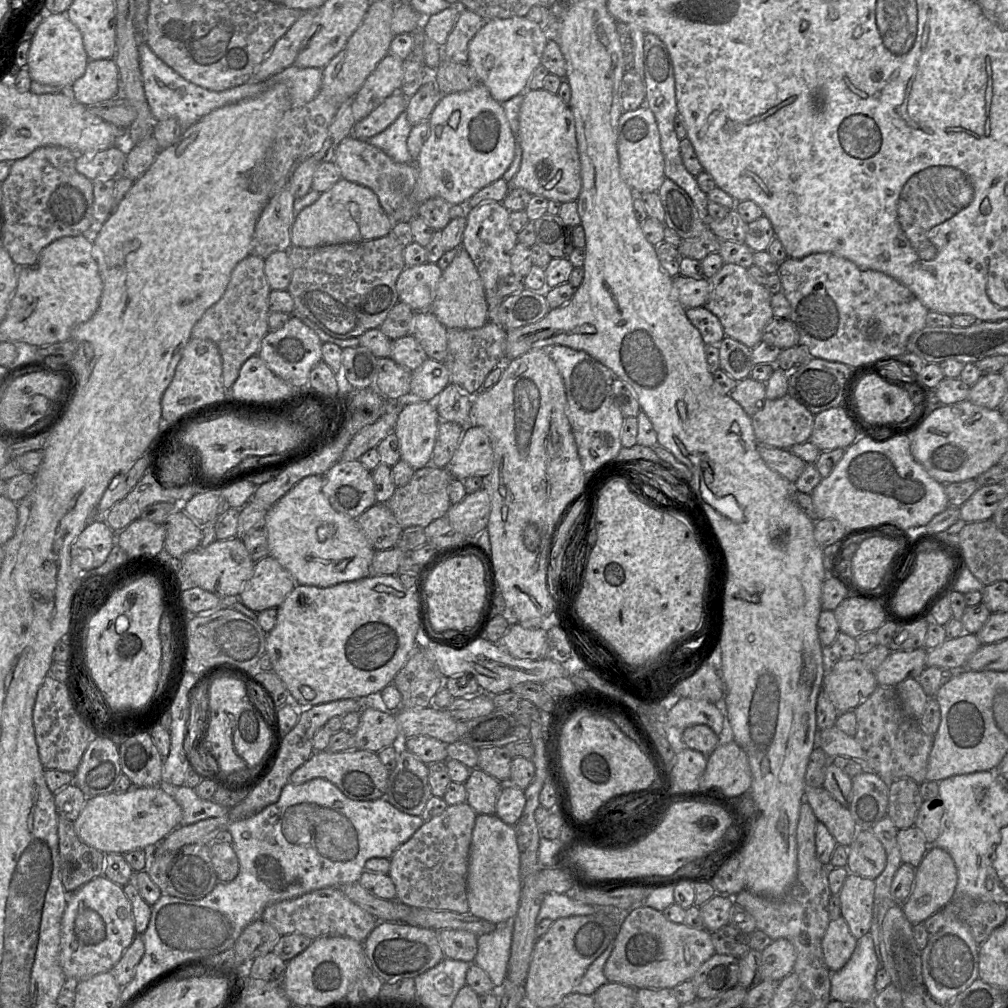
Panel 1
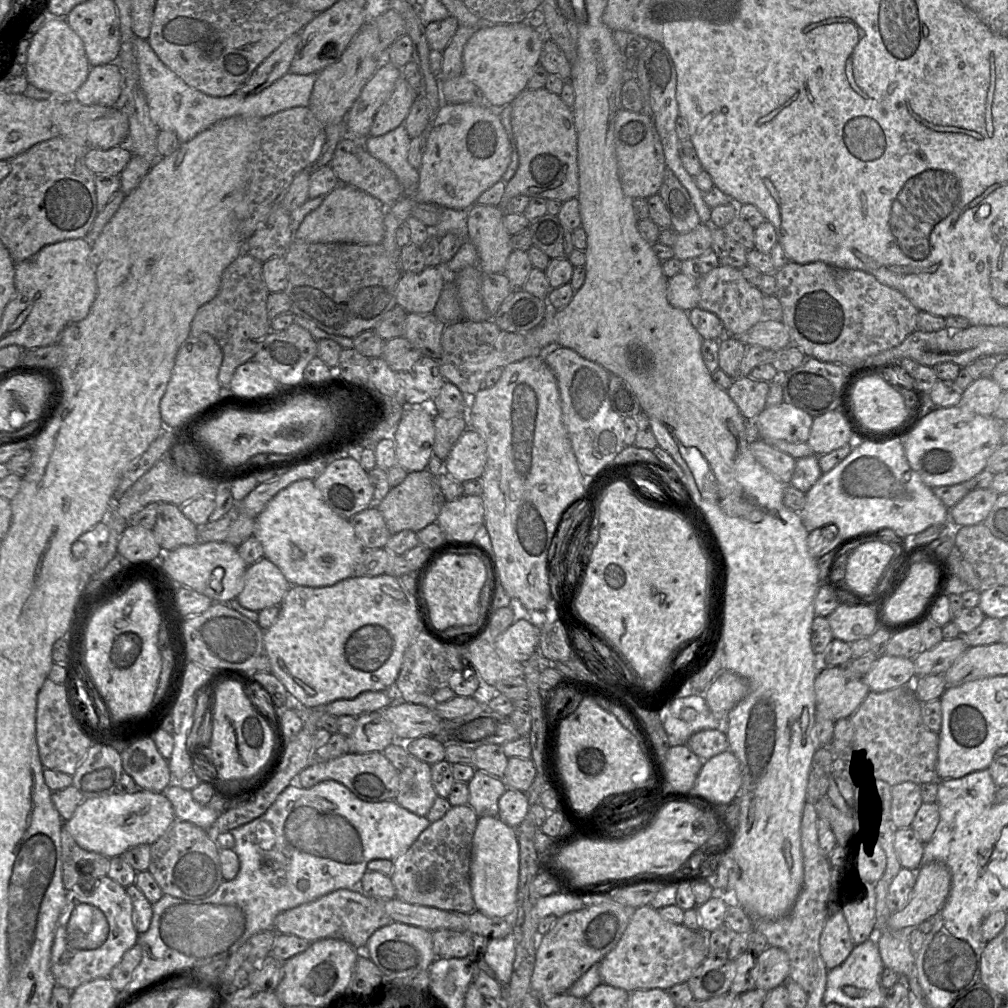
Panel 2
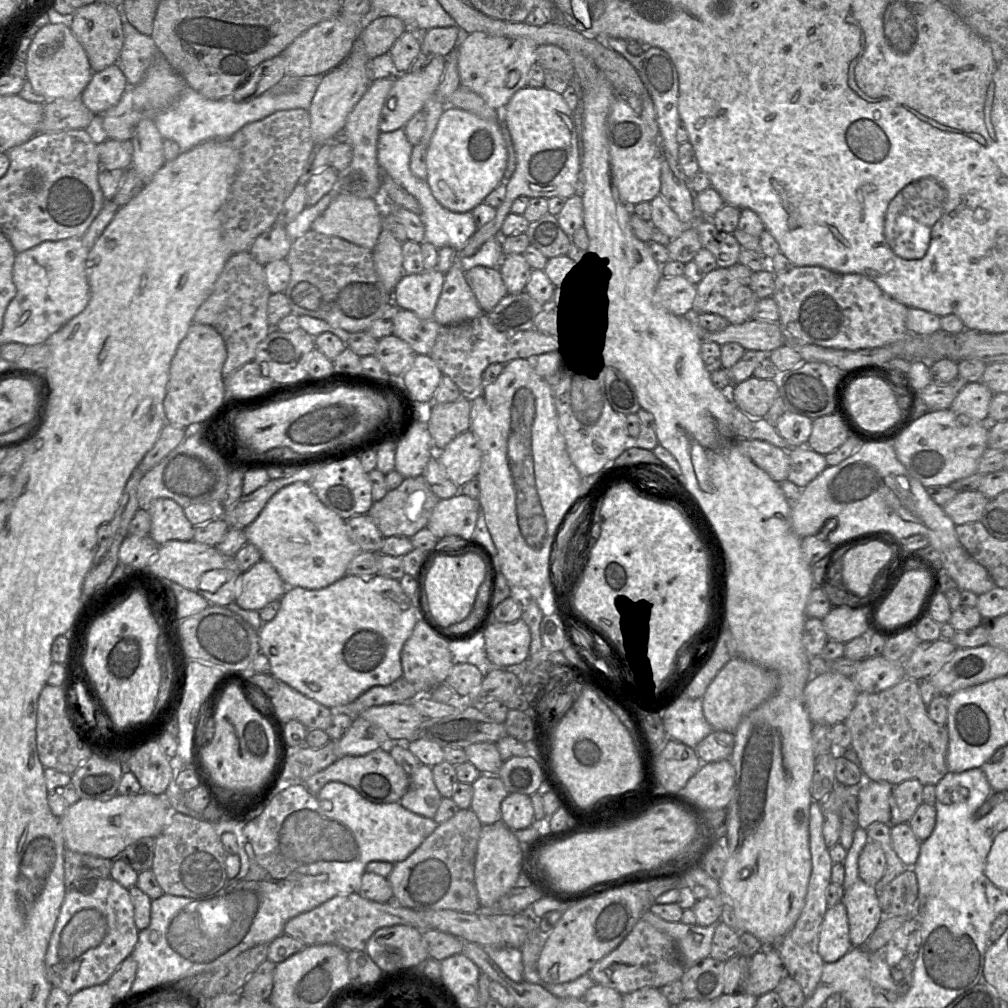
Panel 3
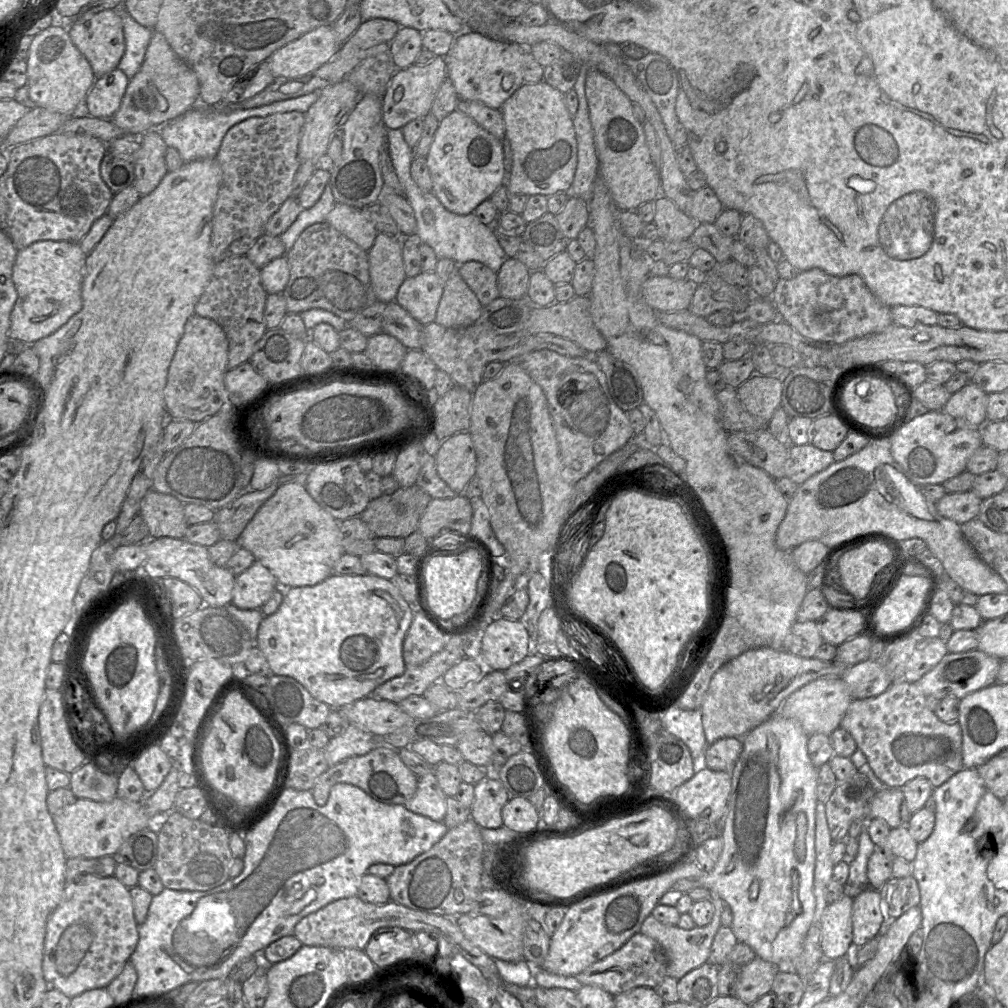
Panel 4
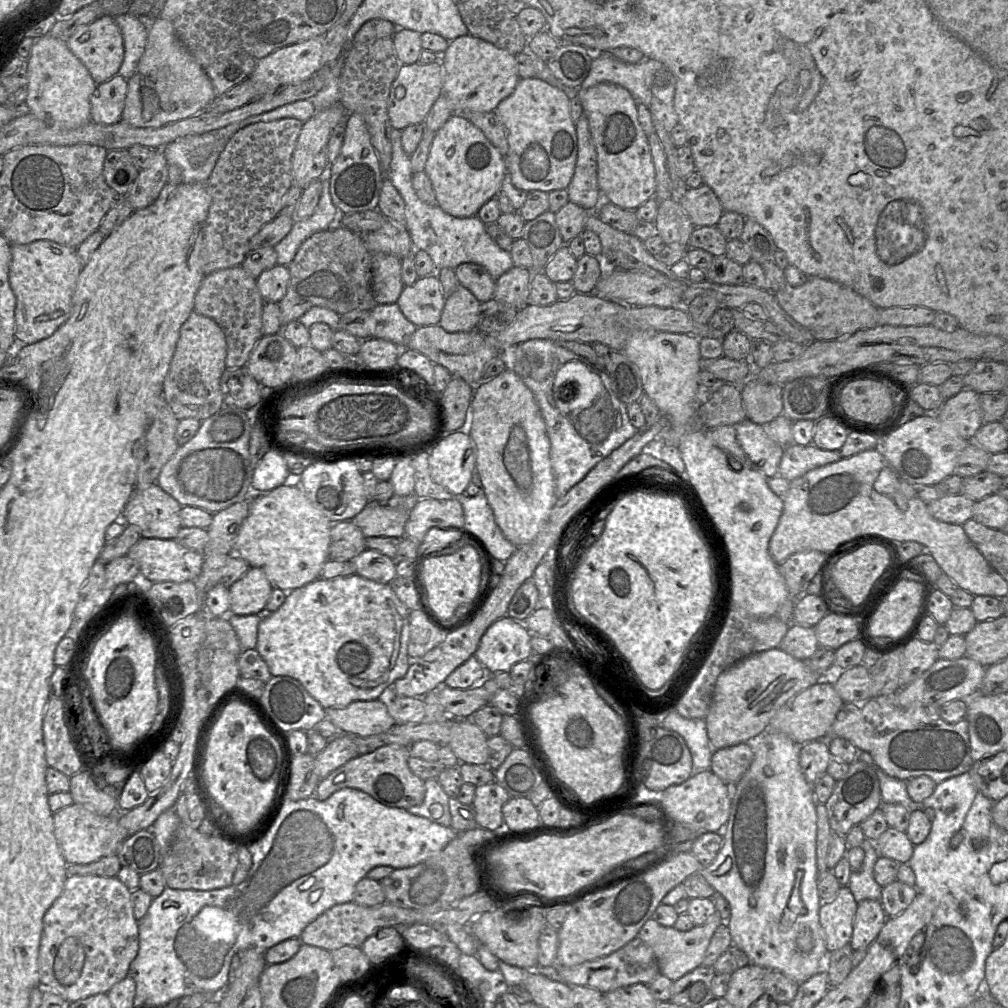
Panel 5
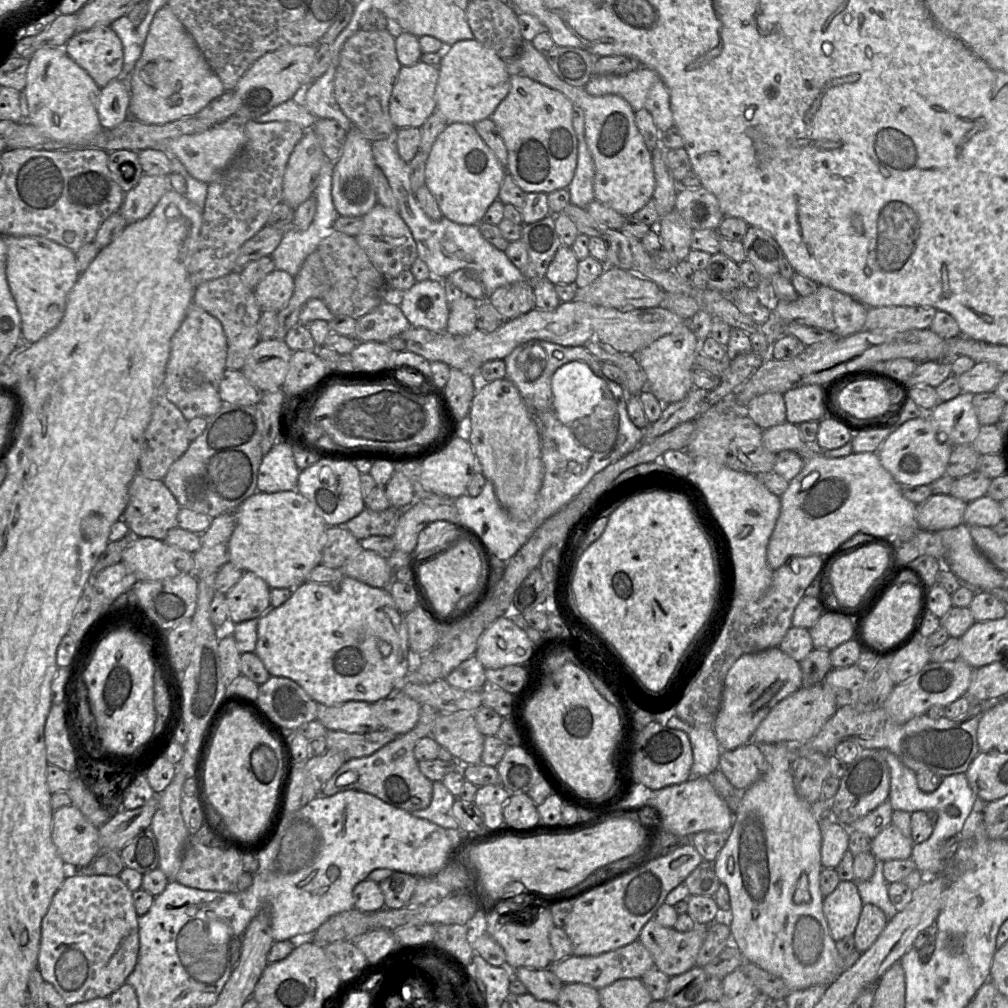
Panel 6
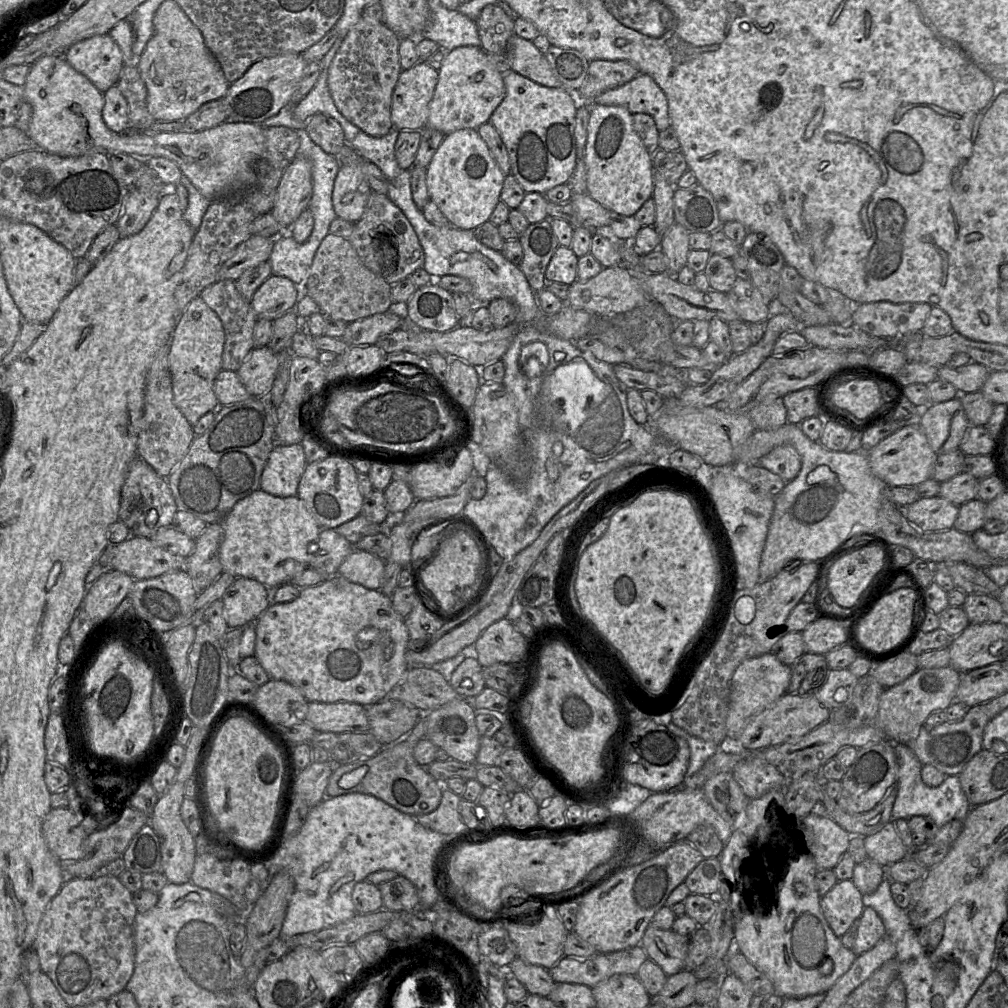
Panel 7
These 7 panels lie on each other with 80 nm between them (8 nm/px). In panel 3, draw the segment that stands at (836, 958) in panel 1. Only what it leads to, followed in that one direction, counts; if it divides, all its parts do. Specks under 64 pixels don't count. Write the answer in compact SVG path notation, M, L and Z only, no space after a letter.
M843 903L828 907L820 926L818 953L824 963L834 963L853 947L847 910Z

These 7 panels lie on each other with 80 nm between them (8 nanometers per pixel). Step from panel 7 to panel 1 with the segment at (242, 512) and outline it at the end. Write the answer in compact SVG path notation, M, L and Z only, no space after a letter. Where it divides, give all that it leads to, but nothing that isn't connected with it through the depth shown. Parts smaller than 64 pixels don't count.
M310 475L296 483L267 511L265 532L269 555L273 556L293 576L296 584L329 587L371 575L370 564L374 548L357 524L356 518L335 510L322 491L324 475Z

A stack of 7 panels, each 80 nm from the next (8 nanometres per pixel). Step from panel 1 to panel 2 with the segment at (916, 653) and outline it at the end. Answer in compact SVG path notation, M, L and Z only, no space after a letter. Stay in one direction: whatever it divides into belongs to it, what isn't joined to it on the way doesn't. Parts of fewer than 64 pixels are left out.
M884 654L878 657L871 670L863 676L870 691L883 692L893 688L913 685L914 660Z

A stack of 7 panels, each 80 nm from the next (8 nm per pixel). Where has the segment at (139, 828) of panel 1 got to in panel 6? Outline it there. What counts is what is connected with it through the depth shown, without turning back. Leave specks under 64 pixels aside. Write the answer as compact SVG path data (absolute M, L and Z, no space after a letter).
M63 806L53 811L52 841L59 856L69 868L81 868L90 864L100 853L99 828L90 823L75 806Z

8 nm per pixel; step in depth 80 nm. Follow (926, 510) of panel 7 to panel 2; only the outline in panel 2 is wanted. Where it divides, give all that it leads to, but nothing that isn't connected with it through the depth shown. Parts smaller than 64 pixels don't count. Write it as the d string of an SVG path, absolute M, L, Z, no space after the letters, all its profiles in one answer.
M991 488L969 491L969 493L950 509L951 526L974 525L984 522L993 508L999 494Z

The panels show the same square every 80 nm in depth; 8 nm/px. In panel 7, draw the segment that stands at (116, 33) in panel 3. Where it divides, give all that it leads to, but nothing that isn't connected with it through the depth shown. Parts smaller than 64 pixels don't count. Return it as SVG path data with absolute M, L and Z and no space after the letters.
M109 34L79 41L70 46L63 57L102 93L117 84L124 67L121 49Z

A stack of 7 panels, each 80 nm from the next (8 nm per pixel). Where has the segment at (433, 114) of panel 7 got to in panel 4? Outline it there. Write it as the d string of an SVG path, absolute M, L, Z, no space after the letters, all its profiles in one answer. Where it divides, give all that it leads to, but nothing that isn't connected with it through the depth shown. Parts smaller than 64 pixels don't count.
M479 33L454 35L449 53L445 56L447 77L453 83L459 99L478 101L492 109L501 107L524 83L524 56L527 47L493 40Z

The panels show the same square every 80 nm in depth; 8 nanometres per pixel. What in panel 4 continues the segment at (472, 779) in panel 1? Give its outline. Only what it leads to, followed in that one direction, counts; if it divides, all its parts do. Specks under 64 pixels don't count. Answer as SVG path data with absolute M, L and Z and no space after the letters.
M489 774L474 785L474 799L470 807L471 818L483 828L499 828L503 825L502 807L510 794L501 781Z

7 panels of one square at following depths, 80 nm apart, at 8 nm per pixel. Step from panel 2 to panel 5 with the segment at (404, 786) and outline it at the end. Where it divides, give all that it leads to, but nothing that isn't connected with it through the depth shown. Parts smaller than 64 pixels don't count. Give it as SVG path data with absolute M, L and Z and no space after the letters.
M437 778L424 781L425 797L420 805L406 809L409 813L425 817L432 822L448 827L451 825L449 796L439 784Z

